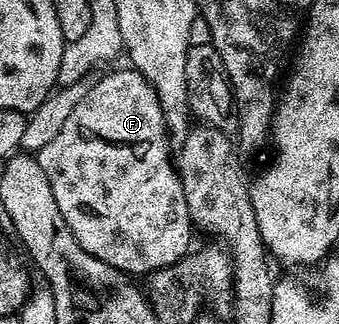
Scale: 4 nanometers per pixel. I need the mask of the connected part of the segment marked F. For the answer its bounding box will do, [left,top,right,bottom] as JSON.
[37,67,193,275]

